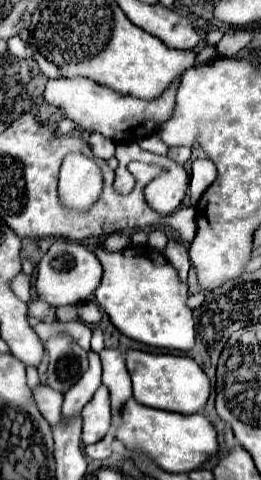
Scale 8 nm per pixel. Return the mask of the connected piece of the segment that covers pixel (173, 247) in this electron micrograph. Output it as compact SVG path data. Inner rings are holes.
M171 239L171 241L167 243L167 251L165 251L165 255L167 255L169 263L177 269L181 281L187 281L187 271L189 271L189 267L191 267L189 257L187 257L187 249L185 249L179 241Z

